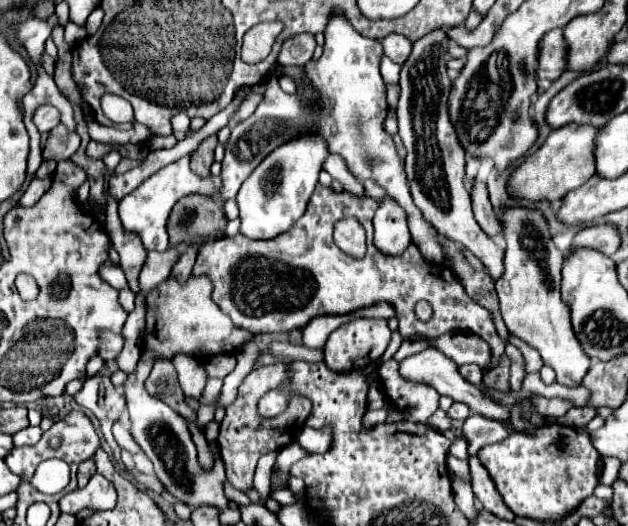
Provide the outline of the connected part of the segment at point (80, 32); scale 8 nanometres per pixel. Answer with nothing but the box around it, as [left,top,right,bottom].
[64,21,88,46]

